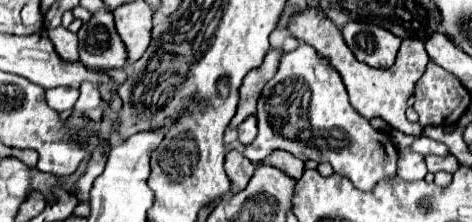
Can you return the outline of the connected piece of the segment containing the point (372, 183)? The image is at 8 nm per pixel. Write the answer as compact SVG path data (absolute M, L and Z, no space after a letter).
M308 44L282 56L276 76L264 86L258 100L256 118L258 136L244 150L244 156L252 162L260 162L272 150L282 148L304 162L316 160L332 164L336 174L350 178L360 190L374 190L378 182L396 178L398 150L388 132L372 128L352 108L338 70Z

